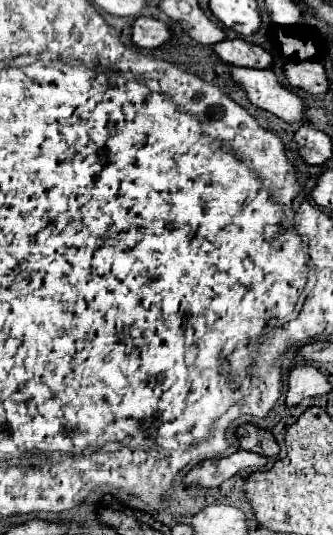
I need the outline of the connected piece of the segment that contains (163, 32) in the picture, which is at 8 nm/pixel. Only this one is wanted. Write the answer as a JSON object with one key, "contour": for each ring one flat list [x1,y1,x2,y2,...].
{"contour":[[138,16,130,30,132,30,132,44,136,44,138,48,158,48,170,38,168,26,148,16]]}

